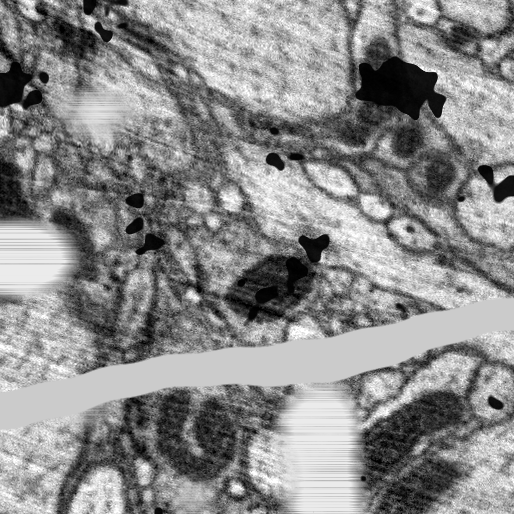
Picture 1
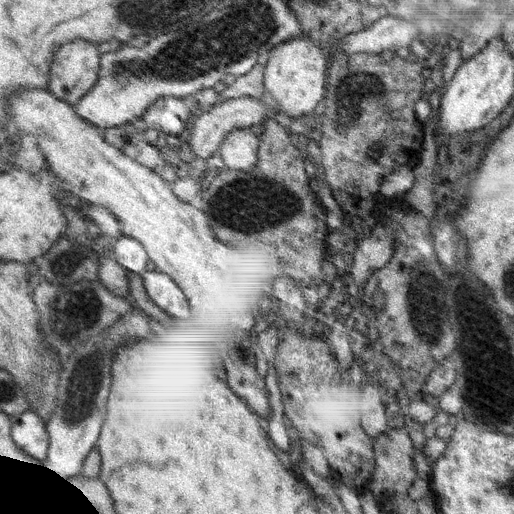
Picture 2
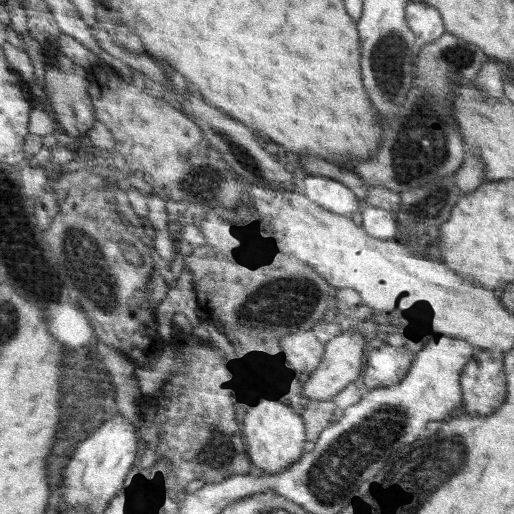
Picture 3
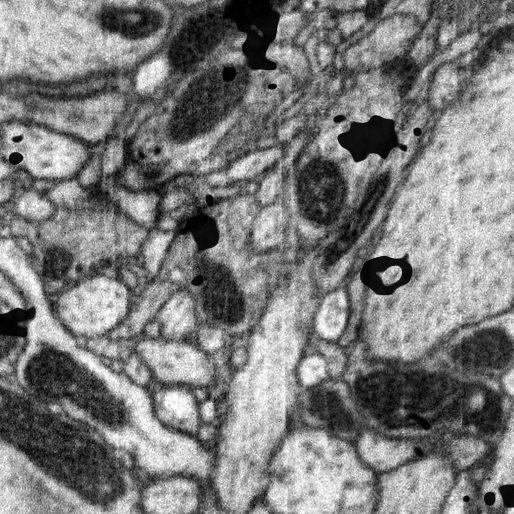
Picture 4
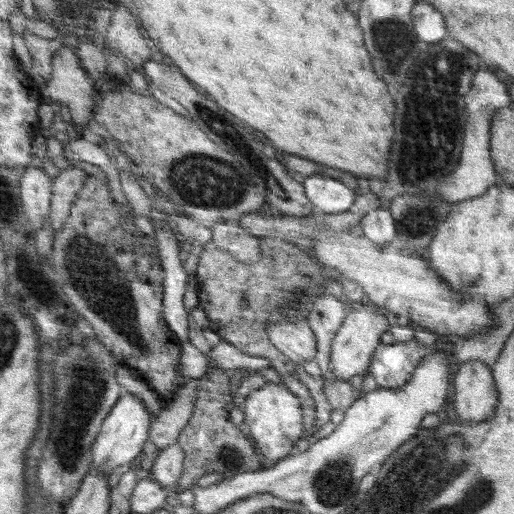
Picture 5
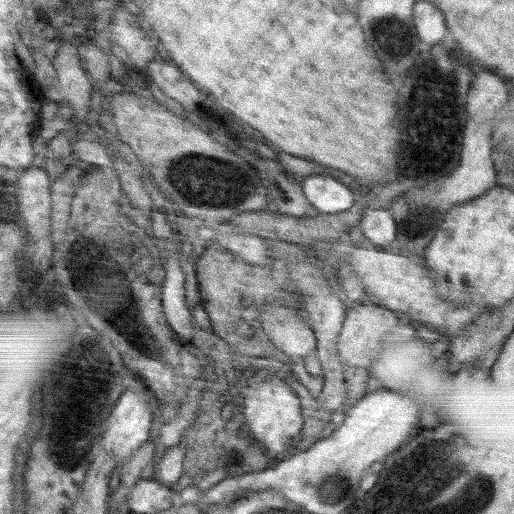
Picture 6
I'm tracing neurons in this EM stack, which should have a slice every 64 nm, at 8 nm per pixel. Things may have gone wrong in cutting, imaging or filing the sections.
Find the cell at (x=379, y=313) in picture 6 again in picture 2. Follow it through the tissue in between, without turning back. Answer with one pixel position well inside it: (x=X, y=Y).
(x=206, y=130)

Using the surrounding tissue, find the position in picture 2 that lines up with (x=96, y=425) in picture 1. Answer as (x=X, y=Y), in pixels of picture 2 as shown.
(x=458, y=161)

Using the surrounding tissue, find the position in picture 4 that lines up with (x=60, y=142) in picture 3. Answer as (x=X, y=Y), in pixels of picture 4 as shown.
(x=332, y=42)

